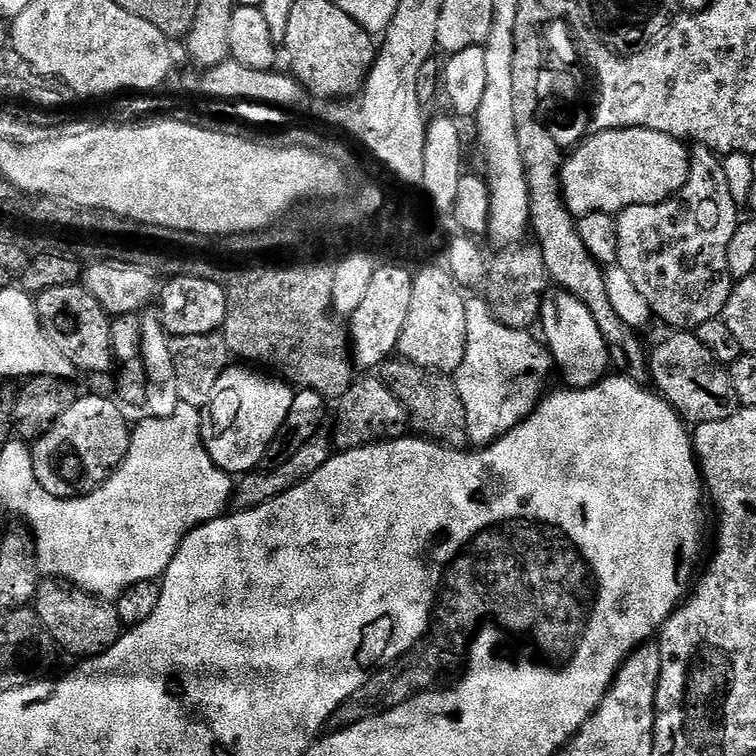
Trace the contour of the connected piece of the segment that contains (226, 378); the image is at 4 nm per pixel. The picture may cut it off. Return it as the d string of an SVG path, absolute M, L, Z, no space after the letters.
M229 366L214 382L214 390L200 413L200 437L216 467L229 474L259 469L265 463L270 442L282 430L295 397L293 385L287 380L248 366Z

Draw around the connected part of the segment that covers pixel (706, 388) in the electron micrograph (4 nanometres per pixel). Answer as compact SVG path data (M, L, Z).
M672 330L667 334L669 336L662 337L653 348L650 348L646 356L646 368L650 373L650 380L652 376L653 382L656 383L655 391L676 409L676 414L681 420L692 426L706 422L718 422L733 416L738 410L738 401L734 394L732 380L728 376L728 368L719 364L702 347L702 342L698 342L698 338L691 331Z

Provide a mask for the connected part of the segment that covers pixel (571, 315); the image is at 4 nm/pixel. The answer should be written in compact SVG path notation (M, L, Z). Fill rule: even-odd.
M549 290L544 294L538 328L544 331L543 343L554 361L555 371L569 389L589 388L605 379L610 372L610 361L602 330L590 315L590 310L578 298L563 290ZM556 291L556 292L555 292Z

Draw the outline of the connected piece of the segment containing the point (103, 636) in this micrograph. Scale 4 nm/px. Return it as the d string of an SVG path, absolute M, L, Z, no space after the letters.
M55 578L41 579L40 585L36 588L34 611L44 629L52 635L52 643L57 649L64 651L65 648L70 655L80 656L76 658L91 658L102 654L110 650L110 646L114 646L114 642L118 642L122 635L122 625L115 603L92 596L89 592L84 592L72 584Z

